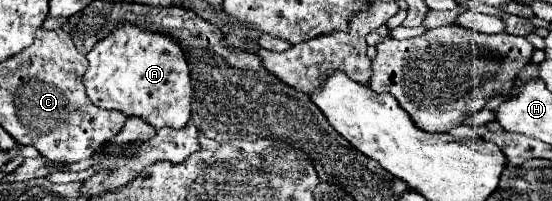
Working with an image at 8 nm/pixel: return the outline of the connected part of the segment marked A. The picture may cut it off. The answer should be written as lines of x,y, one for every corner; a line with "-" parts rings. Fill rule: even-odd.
119,22
107,38
99,40
93,50
87,54
89,66
83,76
85,90
89,100
107,110
117,110
123,112
125,116
141,116
155,128
183,128
191,116
191,72
185,60
185,54
179,46
179,42
167,34
161,32
149,32
143,30
131,22

